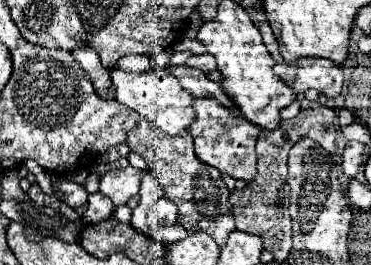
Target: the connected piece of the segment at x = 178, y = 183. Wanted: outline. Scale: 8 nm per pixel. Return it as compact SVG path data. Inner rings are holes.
M144 118L128 132L126 144L132 152L140 154L150 172L160 180L160 186L164 188L166 198L170 198L178 206L178 224L192 232L206 232L212 236L212 240L222 248L226 246L228 234L236 230L232 206L228 202L230 190L220 178L220 172L204 162L200 162L194 156L192 136L190 132L182 132L178 136L164 136L158 130L154 130Z

